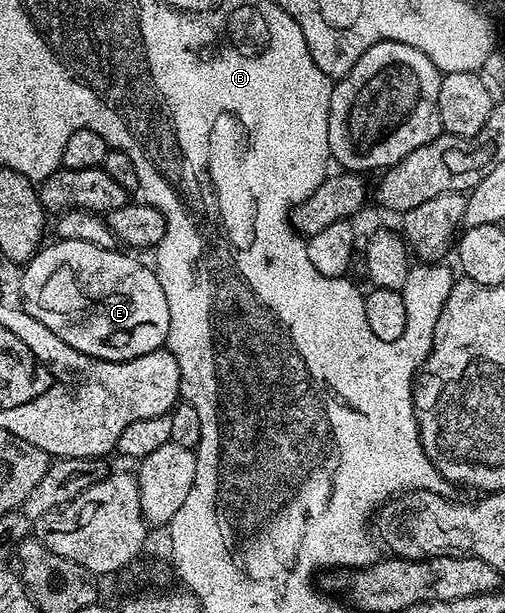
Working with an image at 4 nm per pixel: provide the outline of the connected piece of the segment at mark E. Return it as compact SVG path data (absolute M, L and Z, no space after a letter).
M54 239L54 244L46 243L41 251L36 252L28 262L24 265L21 276L21 300L25 312L31 314L31 318L35 318L39 322L43 322L43 326L47 326L47 330L51 330L51 334L55 334L59 338L63 338L63 342L67 342L67 346L71 346L75 350L79 350L83 354L93 357L95 360L130 360L131 358L139 358L143 354L151 354L157 348L166 347L169 339L169 311L167 310L167 294L163 294L163 286L159 286L159 278L156 271L152 267L149 268L145 264L140 264L136 260L136 255L130 254L128 251L120 250L116 247L104 248L103 246L95 246L91 242L83 242L82 240L63 240Z

